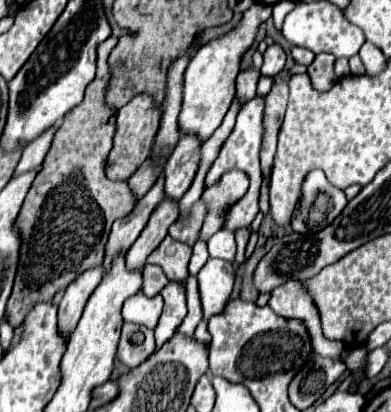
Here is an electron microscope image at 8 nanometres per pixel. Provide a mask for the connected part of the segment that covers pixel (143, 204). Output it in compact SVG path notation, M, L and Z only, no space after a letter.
M160 175L156 179L156 183L152 185L152 189L136 203L136 207L132 209L132 213L128 213L126 217L118 219L112 225L112 233L108 239L108 247L106 247L106 259L104 259L104 269L108 271L108 263L112 263L112 255L116 255L116 251L120 251L120 247L130 249L132 243L136 241L136 237L140 235L140 231L146 227L152 211L156 209L156 205L164 199L164 175Z

